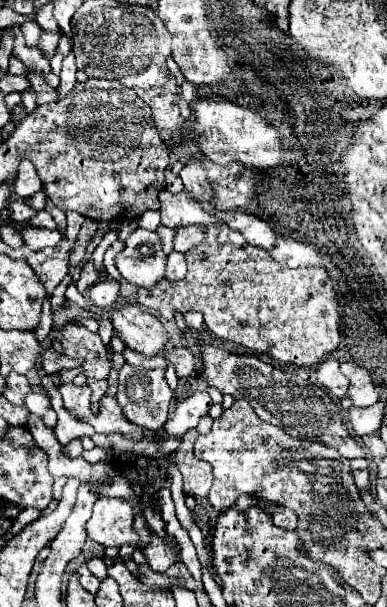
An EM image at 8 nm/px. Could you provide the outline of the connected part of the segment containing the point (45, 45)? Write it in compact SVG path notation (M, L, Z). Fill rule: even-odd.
M41 31L41 39L39 39L37 47L41 49L41 53L43 53L45 59L51 59L51 57L55 55L61 37L63 37L61 31L55 31L55 33L51 33L51 31Z

